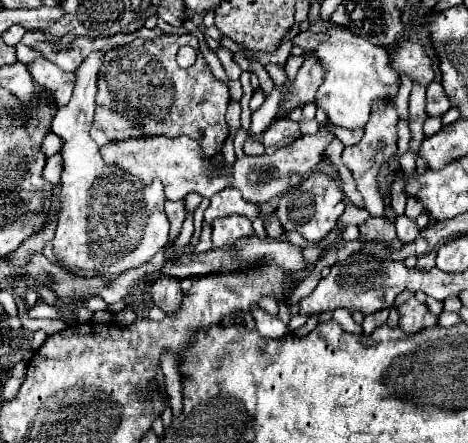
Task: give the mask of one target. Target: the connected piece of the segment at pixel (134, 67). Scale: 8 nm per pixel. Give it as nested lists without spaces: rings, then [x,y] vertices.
[[[164,35],[156,39],[134,39],[124,47],[110,49],[98,73],[96,103],[144,121],[142,129],[146,135],[188,135],[202,145],[208,157],[214,157],[228,137],[224,119],[231,101],[228,85],[212,75],[200,53],[194,67],[180,69],[176,63],[178,47],[176,35]]]

